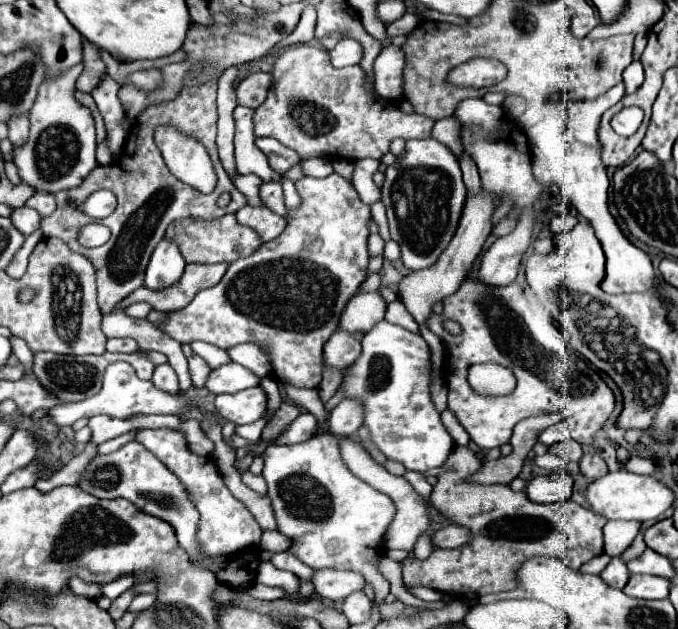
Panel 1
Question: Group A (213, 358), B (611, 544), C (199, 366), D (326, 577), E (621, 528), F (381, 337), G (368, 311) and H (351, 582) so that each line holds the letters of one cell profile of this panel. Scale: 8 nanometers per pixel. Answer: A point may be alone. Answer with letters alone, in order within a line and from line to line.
A
B E
C
D H
F
G

